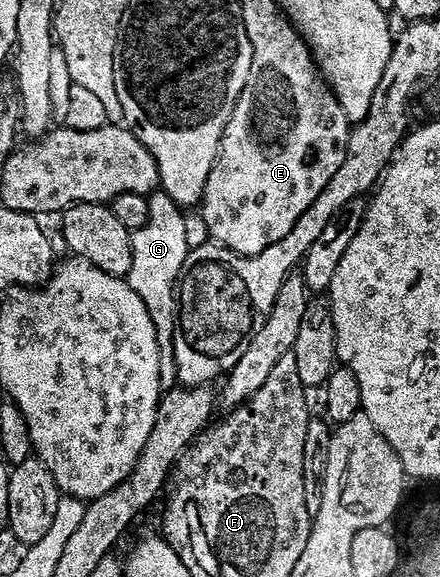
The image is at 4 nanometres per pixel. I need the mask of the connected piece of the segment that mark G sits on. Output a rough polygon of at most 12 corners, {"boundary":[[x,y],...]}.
{"boundary":[[161,189],[132,235],[128,282],[175,386],[176,288],[192,250],[183,208]]}

